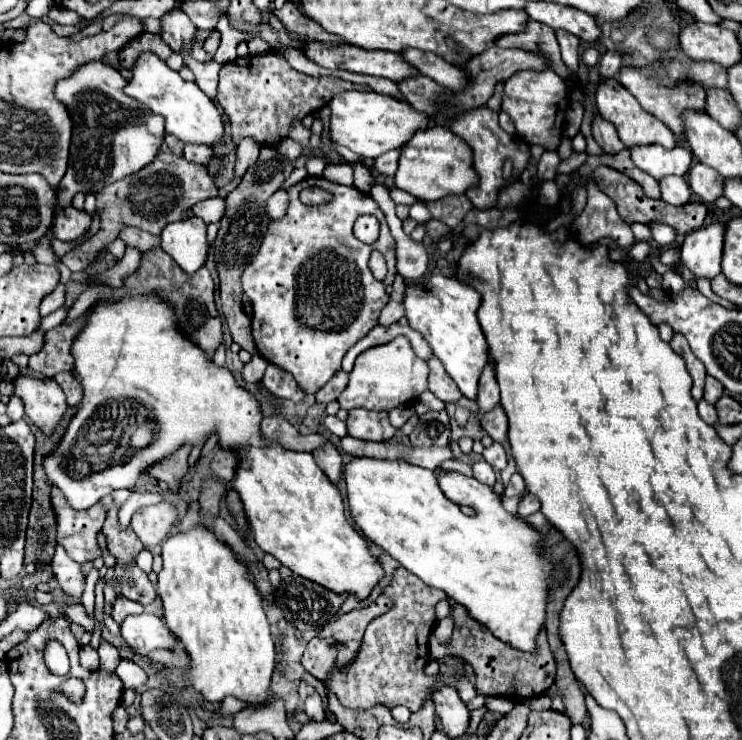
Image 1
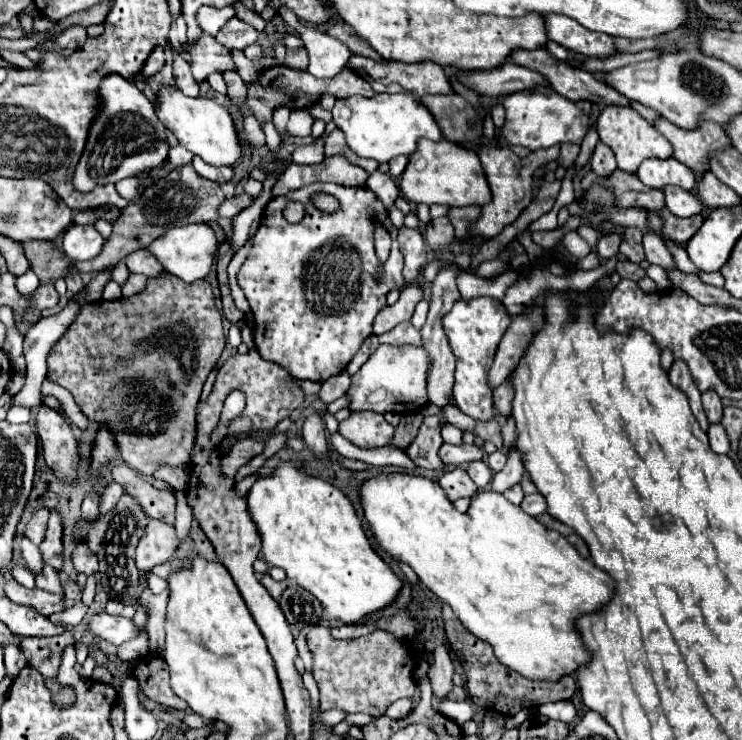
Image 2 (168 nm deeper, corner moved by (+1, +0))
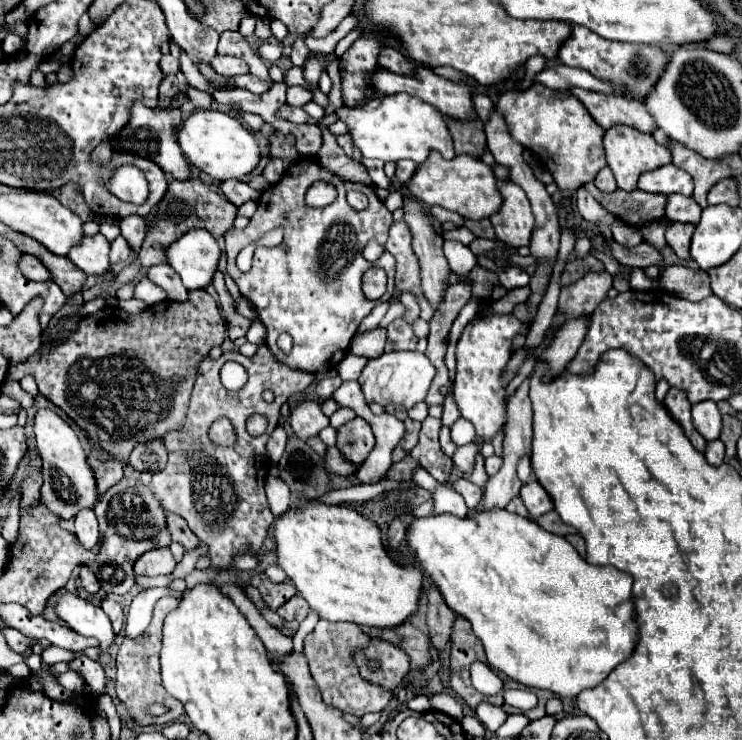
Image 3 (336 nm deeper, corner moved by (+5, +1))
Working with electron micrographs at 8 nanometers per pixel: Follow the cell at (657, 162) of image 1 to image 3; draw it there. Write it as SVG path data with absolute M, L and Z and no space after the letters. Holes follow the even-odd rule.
M669 163L661 169L647 171L639 177L637 187L647 193L681 193L681 195L693 195L693 179L689 173L679 169L677 165Z

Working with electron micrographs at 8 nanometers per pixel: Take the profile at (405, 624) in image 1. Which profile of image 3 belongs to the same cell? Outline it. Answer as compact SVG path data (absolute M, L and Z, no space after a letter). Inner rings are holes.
M321 619L315 629L305 637L305 657L309 661L311 675L323 695L327 705L351 713L351 715L365 715L365 713L381 713L393 699L391 689L383 689L381 685L367 681L359 675L359 667L355 665L355 649L365 649L371 637L365 635L355 623L331 623Z

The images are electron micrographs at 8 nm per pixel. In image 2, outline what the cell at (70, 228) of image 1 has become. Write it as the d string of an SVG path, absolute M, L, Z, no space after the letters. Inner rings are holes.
M73 224L63 234L63 250L73 262L83 262L83 260L97 258L103 244L105 244L105 238L93 226Z

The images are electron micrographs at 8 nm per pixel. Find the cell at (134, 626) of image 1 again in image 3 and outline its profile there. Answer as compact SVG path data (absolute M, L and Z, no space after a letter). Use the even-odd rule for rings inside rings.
M67 593L57 601L55 611L73 631L85 637L95 637L103 653L113 645L115 631L111 627L109 617L103 613L101 607L95 607L89 601Z

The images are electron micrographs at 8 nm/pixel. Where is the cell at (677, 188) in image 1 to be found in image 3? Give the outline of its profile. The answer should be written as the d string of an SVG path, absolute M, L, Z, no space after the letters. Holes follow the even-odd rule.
M671 193L665 205L665 217L669 221L683 221L683 223L699 223L701 207L693 197L685 197L679 193Z

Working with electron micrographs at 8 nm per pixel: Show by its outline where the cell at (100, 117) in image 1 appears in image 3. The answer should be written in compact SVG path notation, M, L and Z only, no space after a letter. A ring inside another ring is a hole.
M133 101L129 123L115 137L109 137L107 141L101 141L93 149L91 161L95 161L99 167L107 167L107 163L111 161L111 157L115 153L131 153L131 155L139 155L139 157L155 161L165 173L171 173L175 179L183 181L183 179L189 177L189 165L187 165L187 159L183 157L183 153L179 149L177 135L173 131L175 125L181 125L181 113L179 113L179 109L157 111L157 109L145 107L139 101Z

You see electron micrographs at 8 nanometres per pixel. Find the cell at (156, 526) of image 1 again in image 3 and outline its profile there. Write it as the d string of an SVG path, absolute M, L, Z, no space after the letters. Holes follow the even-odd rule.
M161 547L161 549L151 549L147 553L143 553L133 569L135 569L135 575L149 575L149 577L155 577L155 575L167 575L175 569L177 561L173 557L173 553L169 551L169 547Z

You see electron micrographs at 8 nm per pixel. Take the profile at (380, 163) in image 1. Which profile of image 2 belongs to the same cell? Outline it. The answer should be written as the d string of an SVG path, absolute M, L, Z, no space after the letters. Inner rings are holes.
M399 156L399 158L393 158L393 160L389 162L389 166L391 166L389 174L391 174L393 178L399 178L399 176L403 174L403 170L405 170L407 162L409 162L409 158L407 158L407 156Z

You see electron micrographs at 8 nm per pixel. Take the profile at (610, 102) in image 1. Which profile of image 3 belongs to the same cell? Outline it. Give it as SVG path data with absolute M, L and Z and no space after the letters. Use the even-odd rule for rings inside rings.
M613 125L611 129L607 129L605 137L603 137L603 147L607 153L607 165L611 167L615 179L617 179L617 185L625 191L633 191L637 187L637 179L641 173L671 163L671 153L667 147L659 145L653 139L653 135L639 133L637 129L627 127L627 125Z

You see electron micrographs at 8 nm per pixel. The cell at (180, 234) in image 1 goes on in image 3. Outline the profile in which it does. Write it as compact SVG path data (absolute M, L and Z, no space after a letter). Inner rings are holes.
M189 229L165 253L167 263L181 275L187 289L205 289L211 283L221 249L207 229Z

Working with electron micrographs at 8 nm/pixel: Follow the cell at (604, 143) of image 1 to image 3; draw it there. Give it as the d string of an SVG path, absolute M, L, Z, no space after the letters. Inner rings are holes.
M605 165L605 167L597 173L597 177L595 177L595 185L597 185L601 191L605 191L605 193L611 193L611 191L617 189L617 183L615 183L615 177L613 177L609 165Z

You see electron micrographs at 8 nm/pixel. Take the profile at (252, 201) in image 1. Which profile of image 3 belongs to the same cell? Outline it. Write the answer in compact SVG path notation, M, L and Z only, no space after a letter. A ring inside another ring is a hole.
M217 269L215 275L213 275L213 287L219 295L219 301L221 301L221 309L223 309L223 315L225 315L225 321L227 321L229 338L233 341L239 337L245 336L249 329L249 319L239 315L235 309L233 309L233 301L231 301L231 295L227 293L225 289L225 283L223 283L223 273Z

